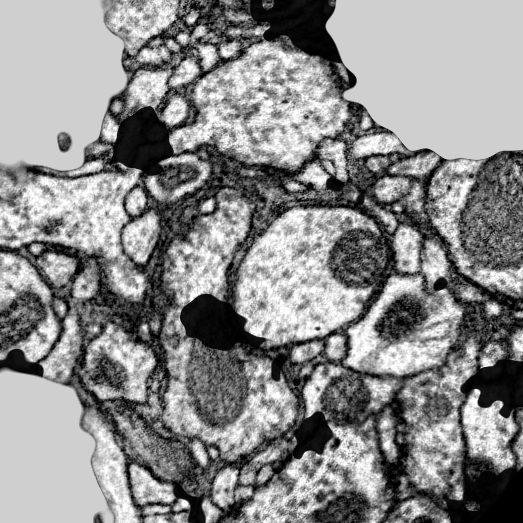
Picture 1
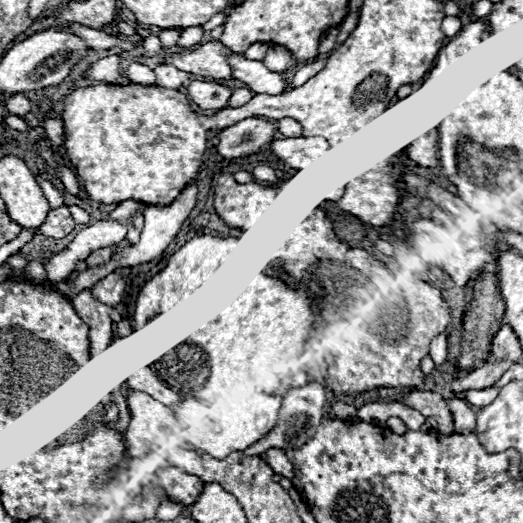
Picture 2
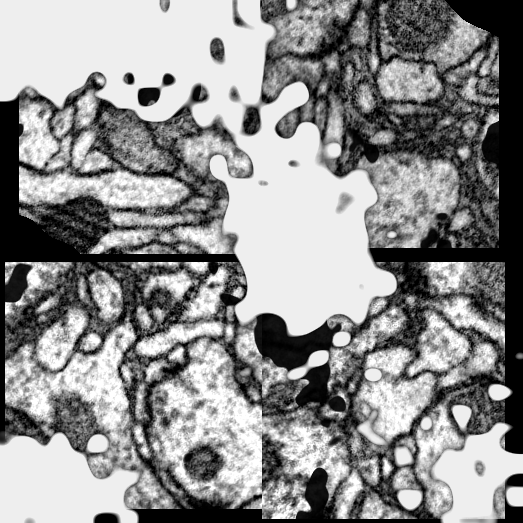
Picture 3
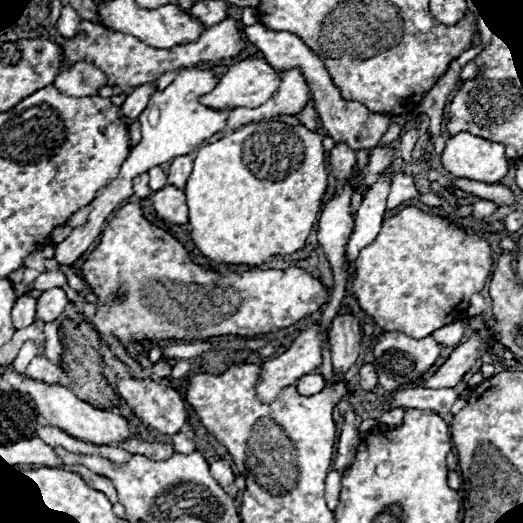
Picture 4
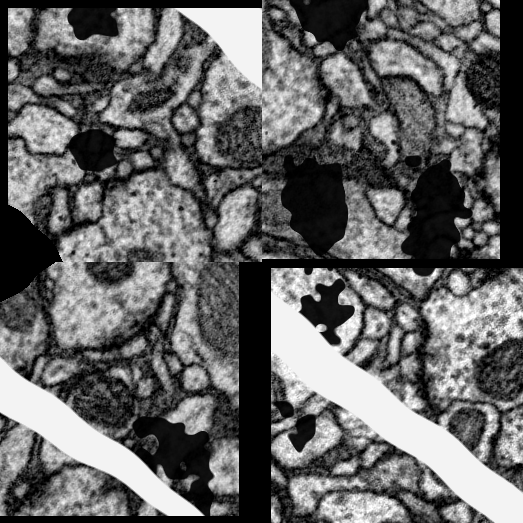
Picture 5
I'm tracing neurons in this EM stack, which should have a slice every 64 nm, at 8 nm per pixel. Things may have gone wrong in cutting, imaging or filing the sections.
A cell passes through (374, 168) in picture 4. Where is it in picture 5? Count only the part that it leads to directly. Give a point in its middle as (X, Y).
(125, 138)

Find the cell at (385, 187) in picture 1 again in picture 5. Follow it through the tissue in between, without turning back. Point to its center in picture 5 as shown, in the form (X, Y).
(184, 119)

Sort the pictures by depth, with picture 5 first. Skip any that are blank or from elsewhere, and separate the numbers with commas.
5, 4, 3, 2, 1

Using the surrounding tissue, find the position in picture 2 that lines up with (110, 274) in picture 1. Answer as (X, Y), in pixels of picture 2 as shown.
(377, 186)

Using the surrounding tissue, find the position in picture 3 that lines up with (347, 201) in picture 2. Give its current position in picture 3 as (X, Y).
(25, 359)

